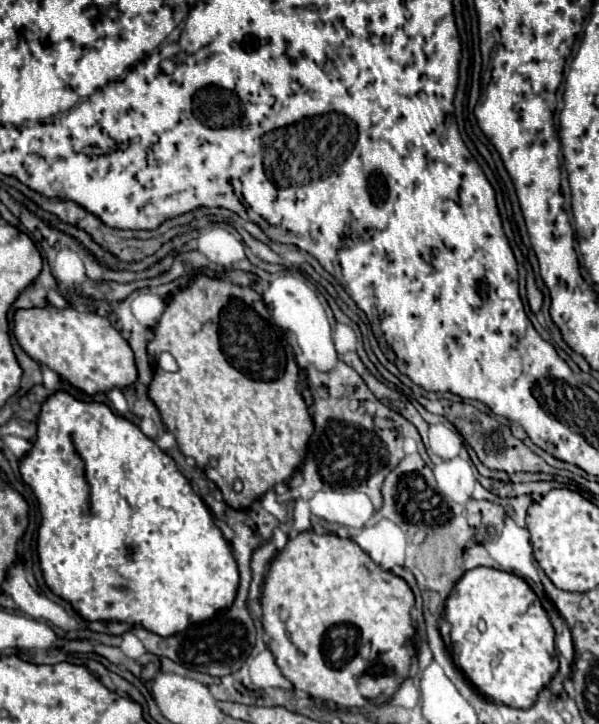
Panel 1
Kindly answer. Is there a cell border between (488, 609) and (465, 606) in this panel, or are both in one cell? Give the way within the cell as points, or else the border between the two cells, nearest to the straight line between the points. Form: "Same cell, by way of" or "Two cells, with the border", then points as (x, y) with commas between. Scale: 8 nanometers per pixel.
Same cell, by way of (476, 608)

